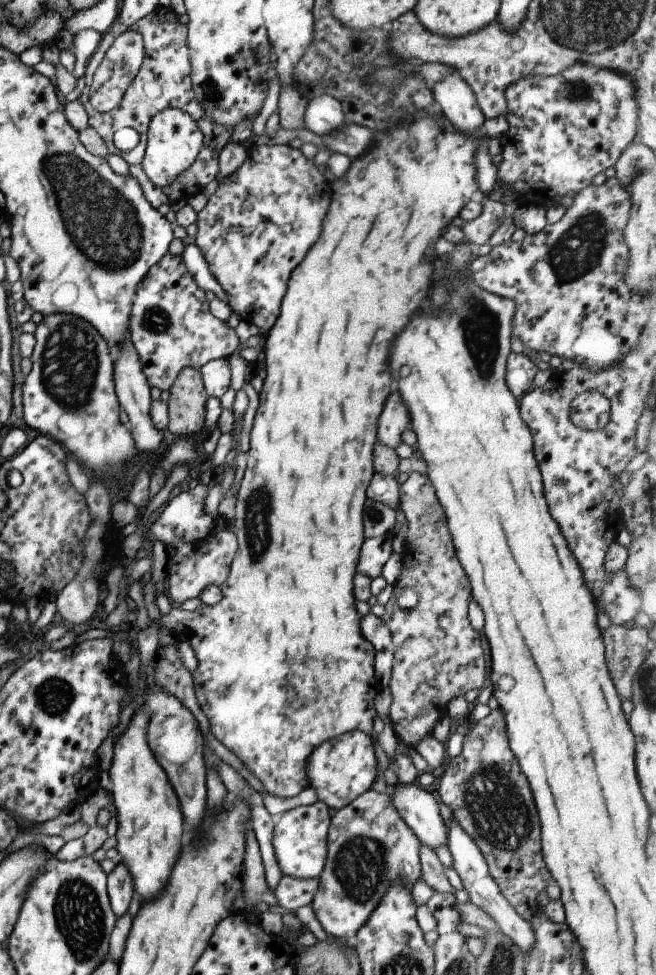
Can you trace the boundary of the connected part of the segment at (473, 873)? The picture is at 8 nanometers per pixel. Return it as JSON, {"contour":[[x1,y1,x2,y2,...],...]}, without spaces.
{"contour":[[452,817,451,825,446,838,446,845,452,858,452,868,458,874,462,882,462,888,467,892,467,896,471,903,477,908,485,911,497,926,497,930,503,933,511,942,518,946,523,953,523,956,532,950,534,943,534,934,530,921,523,920,517,912,515,912,508,900,503,898,499,892,496,882,488,873,486,859,483,858,481,851,477,845,471,840,471,837,457,824,457,821]]}

